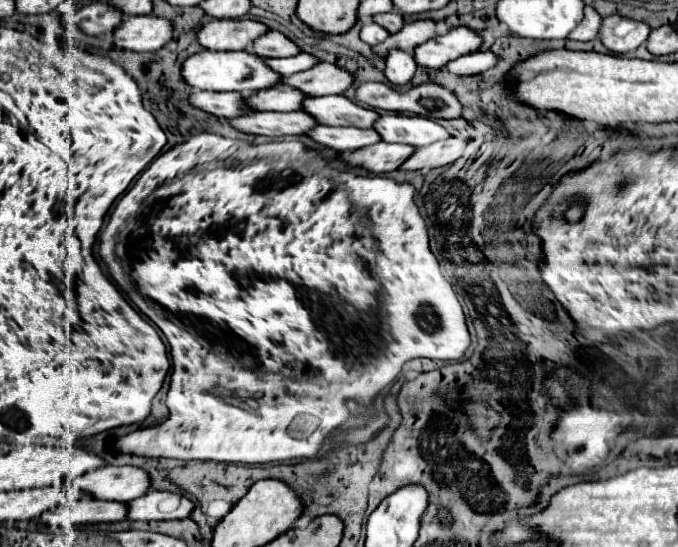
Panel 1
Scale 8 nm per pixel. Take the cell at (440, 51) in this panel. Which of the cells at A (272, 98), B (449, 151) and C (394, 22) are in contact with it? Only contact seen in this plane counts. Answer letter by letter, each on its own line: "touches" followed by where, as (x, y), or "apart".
A: apart
B: apart
C: apart

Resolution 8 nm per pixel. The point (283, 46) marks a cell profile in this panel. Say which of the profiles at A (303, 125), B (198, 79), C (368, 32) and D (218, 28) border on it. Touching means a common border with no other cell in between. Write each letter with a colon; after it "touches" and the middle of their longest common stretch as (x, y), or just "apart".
A: apart
B: touches (258, 54)
C: apart
D: touches (259, 37)

